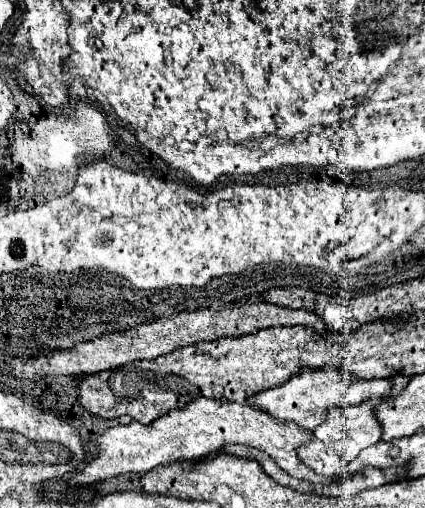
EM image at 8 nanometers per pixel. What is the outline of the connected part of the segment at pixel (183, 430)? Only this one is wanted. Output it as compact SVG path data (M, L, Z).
M198 397L188 407L174 409L148 425L132 421L128 425L106 429L98 437L92 459L84 465L82 471L78 471L68 479L68 485L90 485L122 473L144 475L158 465L170 465L184 459L200 459L230 443L242 443L268 453L282 471L286 471L296 479L304 479L308 483L320 483L320 485L334 483L334 479L318 475L300 461L296 449L306 445L308 439L314 439L310 431L304 431L294 423L276 423L270 415L264 415L262 411L256 411L248 405L228 399Z

